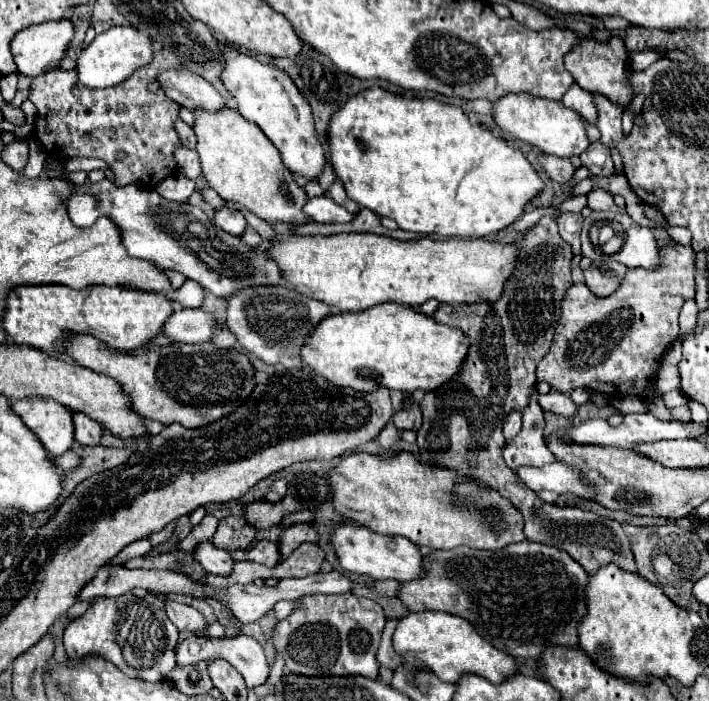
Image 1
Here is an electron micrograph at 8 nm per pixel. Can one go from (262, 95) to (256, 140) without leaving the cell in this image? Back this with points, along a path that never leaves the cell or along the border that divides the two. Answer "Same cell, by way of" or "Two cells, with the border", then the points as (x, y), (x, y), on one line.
Two cells, with the border (235, 107), (246, 121), (256, 124), (262, 129), (264, 135), (268, 137), (274, 144), (274, 147), (280, 152), (284, 165), (293, 174)

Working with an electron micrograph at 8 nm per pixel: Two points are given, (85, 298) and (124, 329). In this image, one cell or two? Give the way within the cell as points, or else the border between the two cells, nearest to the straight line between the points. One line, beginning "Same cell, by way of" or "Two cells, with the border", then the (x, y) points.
Same cell, by way of (103, 321)

